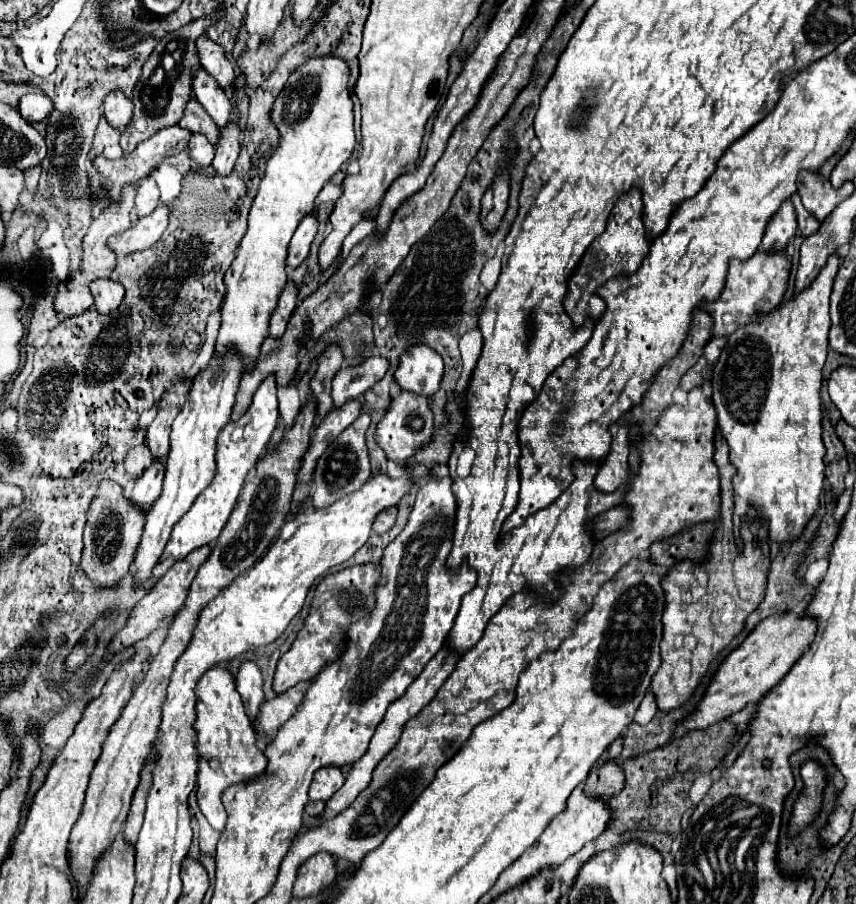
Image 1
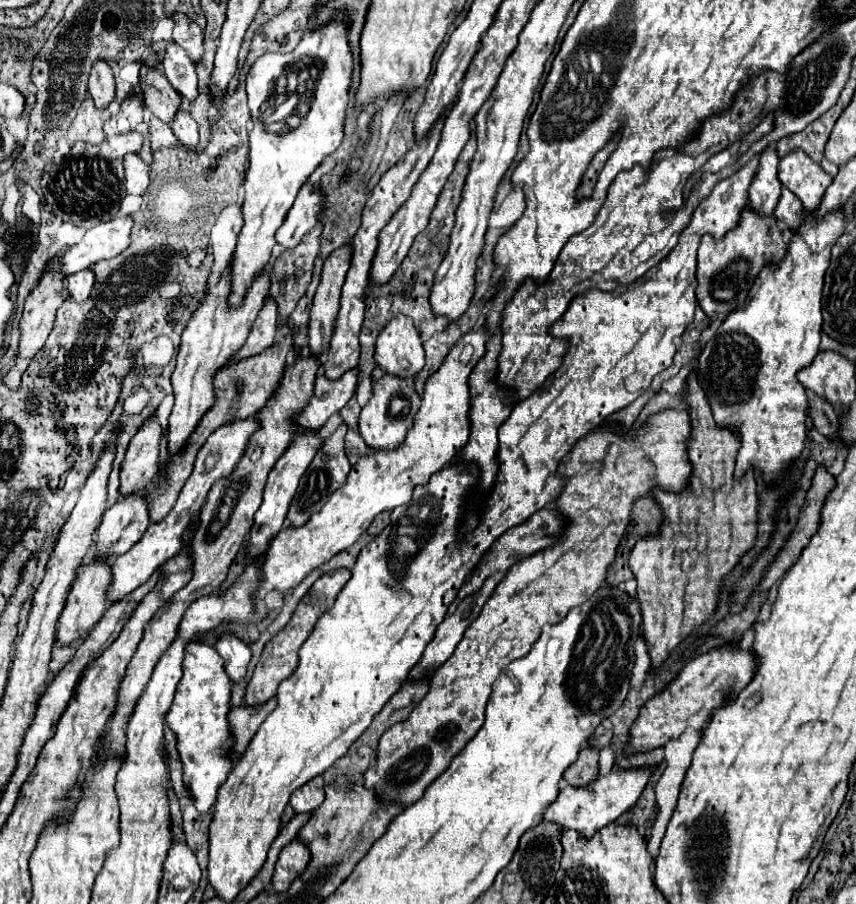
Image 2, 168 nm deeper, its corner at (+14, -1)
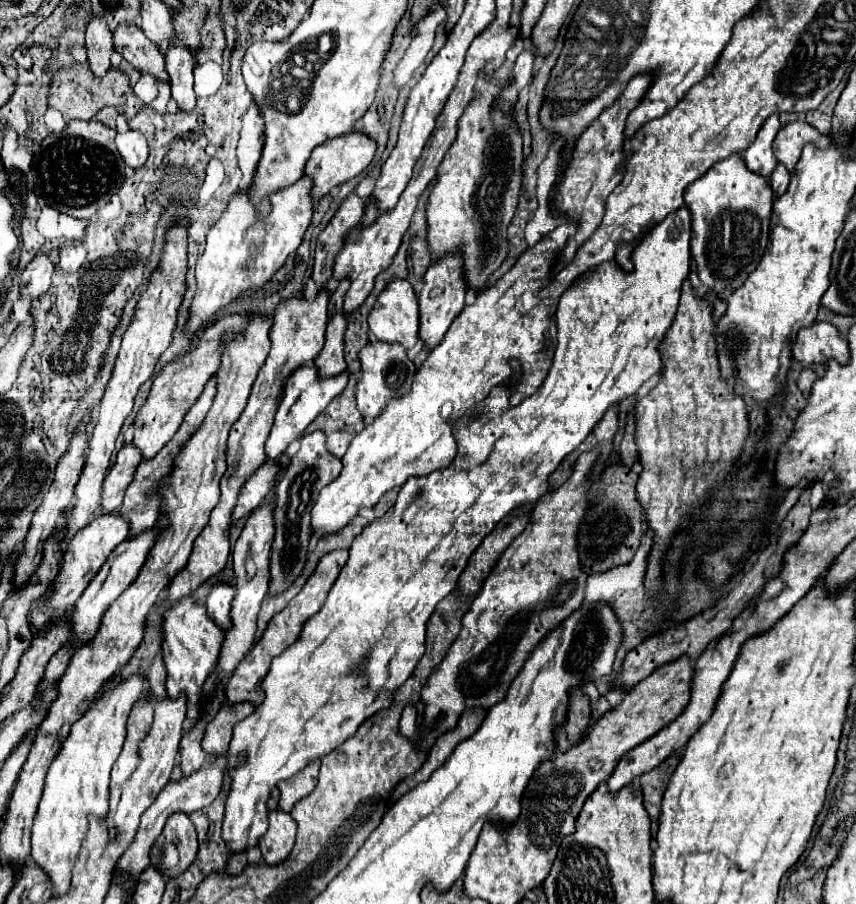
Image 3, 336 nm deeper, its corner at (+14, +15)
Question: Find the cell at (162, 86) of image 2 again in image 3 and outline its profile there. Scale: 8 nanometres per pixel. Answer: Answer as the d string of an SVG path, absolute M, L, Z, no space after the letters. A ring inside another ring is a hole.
M121 22L113 32L113 46L139 72L151 72L157 80L169 78L165 72L165 58L159 46L145 38L139 26Z

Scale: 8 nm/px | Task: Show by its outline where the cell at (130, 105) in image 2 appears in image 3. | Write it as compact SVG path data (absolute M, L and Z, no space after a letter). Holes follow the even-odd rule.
M103 108L101 112L97 112L97 120L101 122L101 124L105 124L105 126L109 126L109 128L115 128L115 118L119 116L119 112L117 112L117 108Z

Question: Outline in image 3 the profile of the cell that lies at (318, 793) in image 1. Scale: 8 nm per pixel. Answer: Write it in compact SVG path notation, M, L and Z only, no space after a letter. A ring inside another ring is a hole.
M311 760L299 774L291 776L289 780L283 780L277 784L281 798L279 798L279 808L283 812L291 812L293 804L307 796L317 782L317 772L319 772L319 760Z

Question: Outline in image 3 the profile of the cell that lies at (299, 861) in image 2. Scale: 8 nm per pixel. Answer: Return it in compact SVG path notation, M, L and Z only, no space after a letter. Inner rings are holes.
M283 810L269 812L269 828L259 840L263 860L267 864L281 864L281 860L285 860L285 856L289 856L289 852L293 850L295 832L297 824L289 814L285 814Z

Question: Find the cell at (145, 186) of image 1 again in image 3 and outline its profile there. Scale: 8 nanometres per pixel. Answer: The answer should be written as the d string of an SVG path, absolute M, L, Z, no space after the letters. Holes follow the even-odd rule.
M139 130L117 132L115 144L117 144L117 150L119 150L119 154L127 166L139 168L147 160L147 154L149 154L147 140Z

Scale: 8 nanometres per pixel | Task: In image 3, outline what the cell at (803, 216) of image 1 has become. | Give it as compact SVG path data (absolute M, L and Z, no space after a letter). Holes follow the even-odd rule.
M777 164L777 166L775 166L775 170L773 170L773 174L771 174L771 178L769 178L769 182L771 182L771 188L773 188L775 196L781 196L781 194L787 190L789 178L791 178L791 174L787 172L787 168L785 168L783 164Z

